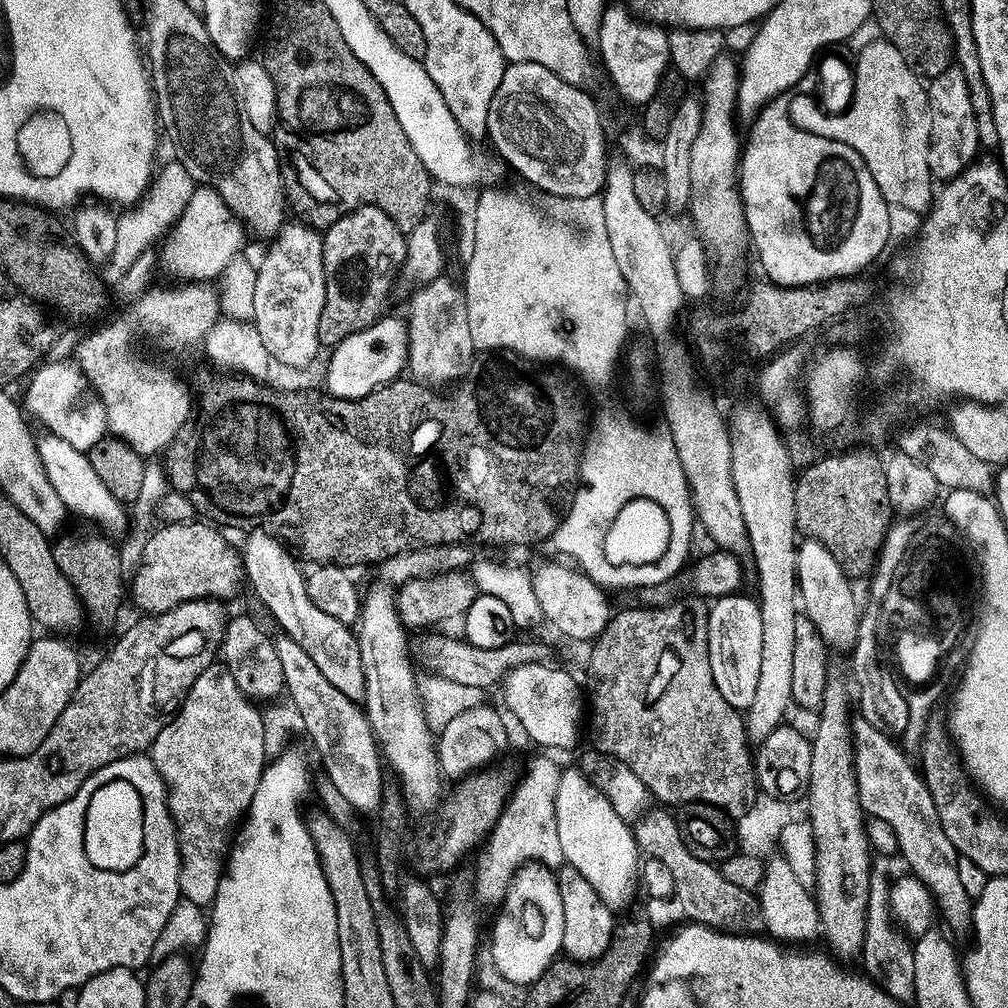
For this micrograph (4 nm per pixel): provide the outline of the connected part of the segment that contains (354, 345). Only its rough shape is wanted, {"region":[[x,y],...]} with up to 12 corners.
{"region":[[383,315],[331,349],[325,391],[357,400],[407,367],[403,317]]}

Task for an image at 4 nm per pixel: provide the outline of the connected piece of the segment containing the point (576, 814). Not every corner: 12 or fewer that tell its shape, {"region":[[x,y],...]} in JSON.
{"region":[[585,778],[554,798],[564,864],[619,910],[638,892],[629,821]]}

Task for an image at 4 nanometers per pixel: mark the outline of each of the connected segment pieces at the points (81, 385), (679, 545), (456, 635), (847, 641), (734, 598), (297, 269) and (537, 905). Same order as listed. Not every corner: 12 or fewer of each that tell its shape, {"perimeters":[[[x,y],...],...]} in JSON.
{"perimeters":[[[41,363],[22,400],[51,435],[87,453],[104,408],[75,363]],[[601,417],[587,484],[624,484],[661,506],[669,540],[649,576],[671,581],[696,531],[688,479],[668,425]],[[469,569],[406,581],[395,591],[407,629],[444,626],[462,640],[480,595]],[[801,539],[803,615],[829,649],[856,645],[861,609],[829,550]],[[755,599],[708,609],[710,668],[722,698],[747,710],[762,666]],[[303,222],[259,261],[251,323],[307,369],[326,298],[324,237]],[[525,864],[492,928],[492,960],[530,986],[562,952],[553,869]]]}

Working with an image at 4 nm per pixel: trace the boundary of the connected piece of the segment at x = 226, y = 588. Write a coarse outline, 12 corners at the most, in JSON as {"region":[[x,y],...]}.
{"region":[[211,523],[157,527],[130,576],[155,614],[187,600],[229,602],[242,556]]}

